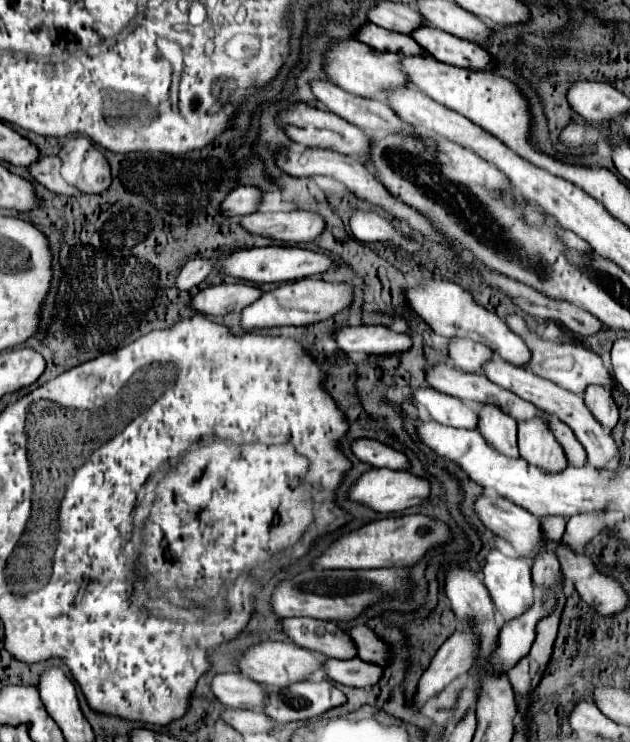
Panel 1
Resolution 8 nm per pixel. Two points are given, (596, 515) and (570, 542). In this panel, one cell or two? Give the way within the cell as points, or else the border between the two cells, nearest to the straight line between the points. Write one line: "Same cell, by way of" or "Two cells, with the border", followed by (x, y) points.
Same cell, by way of (583, 528)

